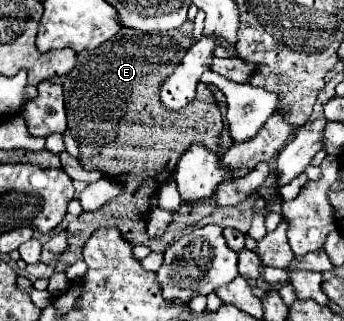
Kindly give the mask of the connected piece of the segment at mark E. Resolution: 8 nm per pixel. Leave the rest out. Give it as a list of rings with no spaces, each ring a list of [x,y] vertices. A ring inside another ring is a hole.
[[[185,21],[179,29],[165,33],[123,27],[115,39],[109,39],[93,51],[81,51],[77,55],[77,65],[65,77],[63,89],[69,121],[67,127],[79,145],[79,163],[83,169],[97,169],[103,175],[117,179],[121,193],[95,213],[81,213],[69,223],[69,247],[59,255],[59,271],[79,261],[83,243],[95,229],[105,225],[119,227],[123,237],[135,245],[147,245],[153,251],[163,253],[167,247],[165,239],[169,241],[169,235],[157,239],[147,235],[151,199],[157,195],[161,185],[173,179],[181,155],[191,145],[201,143],[213,153],[219,151],[219,137],[223,131],[221,111],[205,83],[199,83],[197,97],[185,109],[169,111],[159,99],[161,83],[173,73],[185,51],[195,43],[189,29],[193,29],[193,21]],[[151,155],[169,159],[161,165],[159,161],[151,161]],[[151,171],[155,171],[155,175],[151,175]]]

